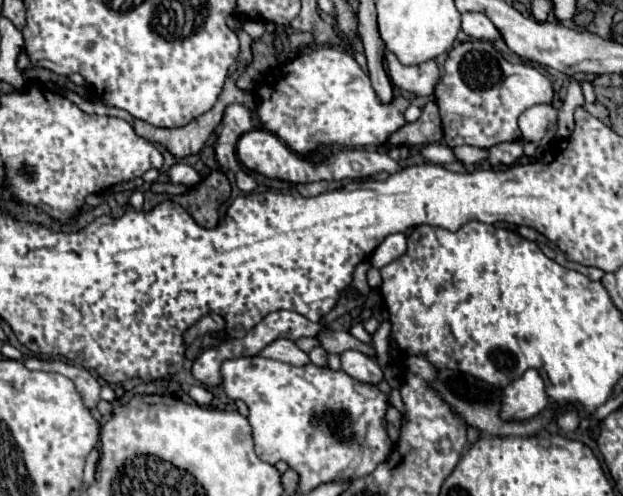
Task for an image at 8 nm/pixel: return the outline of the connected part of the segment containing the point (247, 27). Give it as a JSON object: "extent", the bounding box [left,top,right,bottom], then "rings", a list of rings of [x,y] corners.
{"extent":[244,19,264,39],"rings":[[[246,19],[244,23],[244,31],[252,37],[252,39],[260,39],[264,35],[264,25],[256,19]]]}

